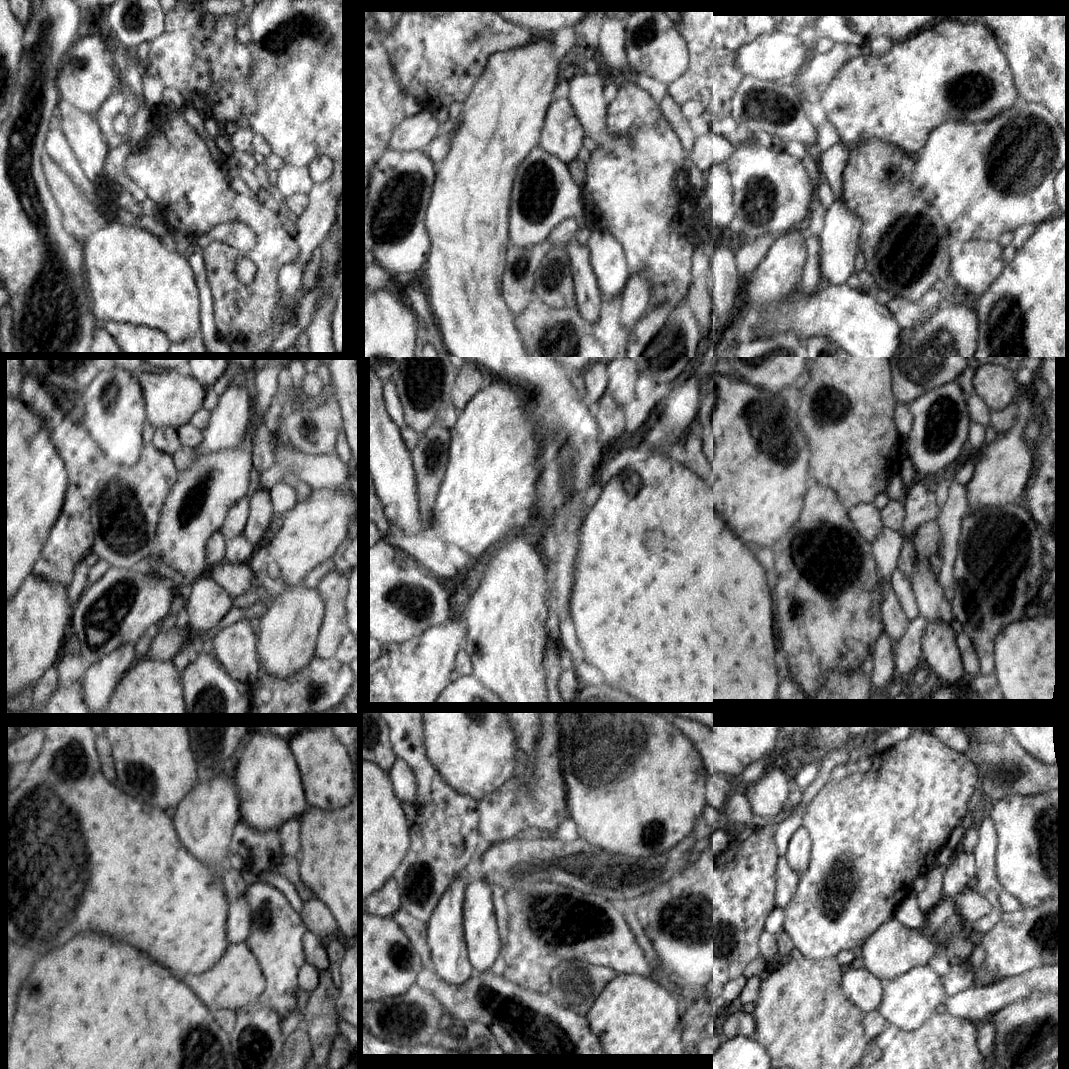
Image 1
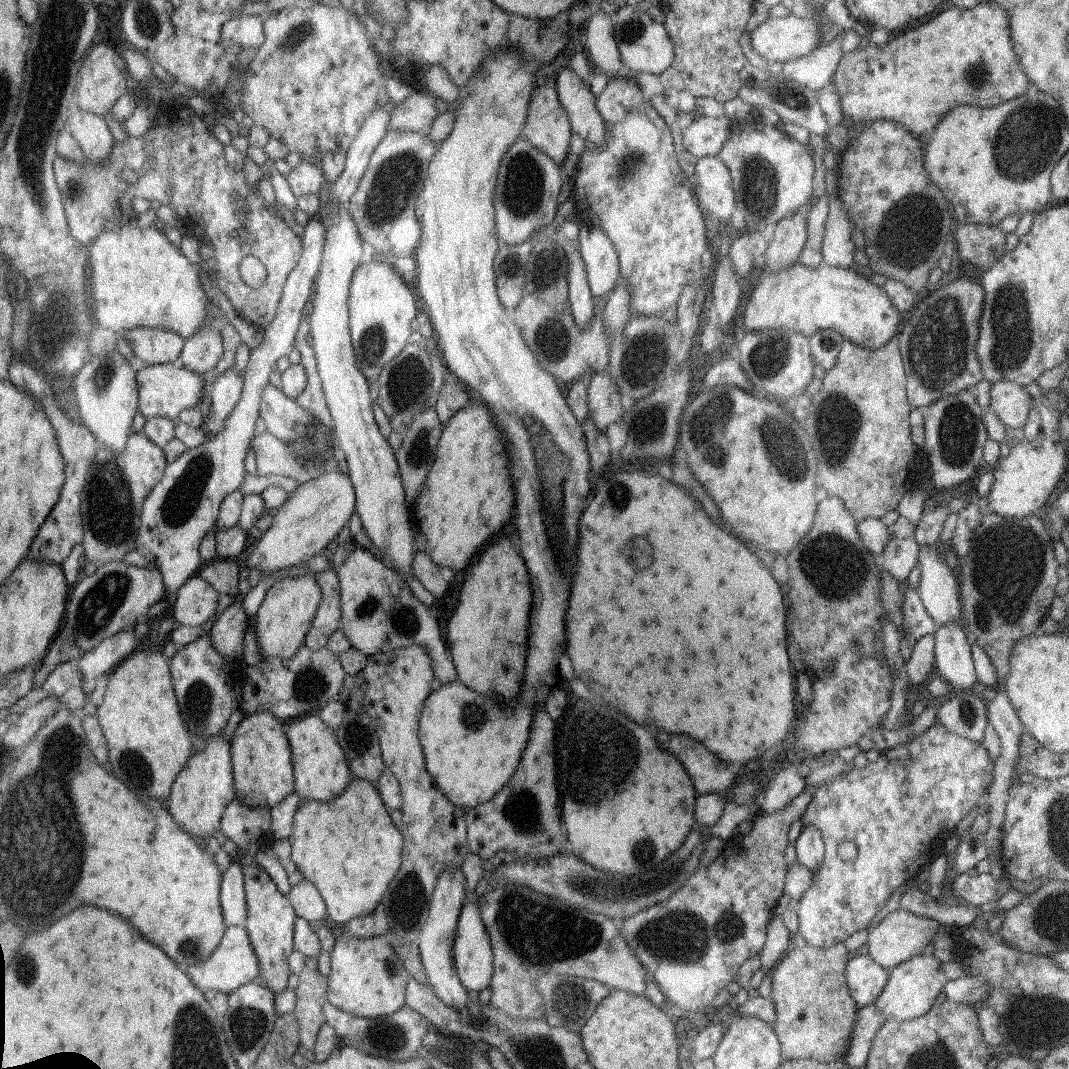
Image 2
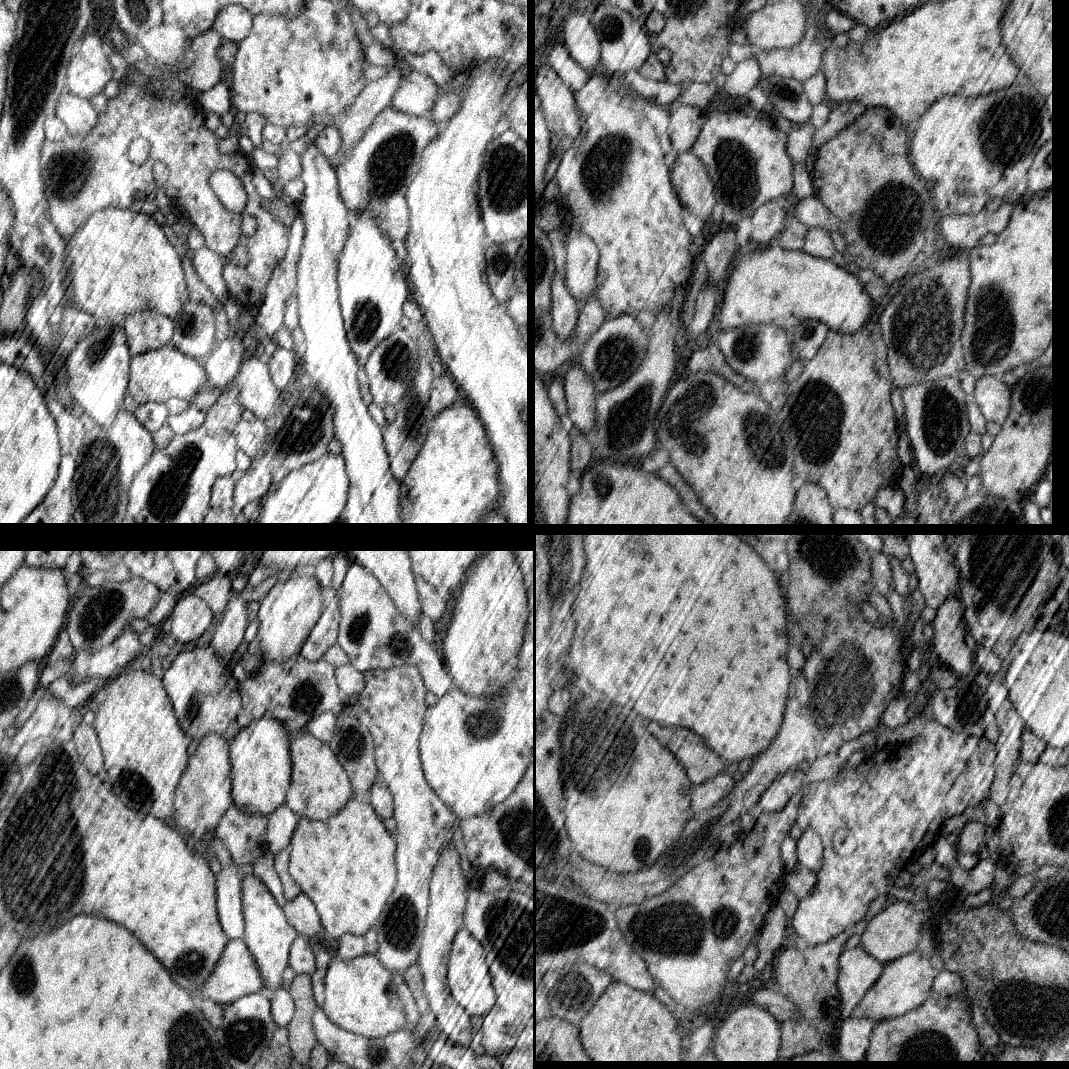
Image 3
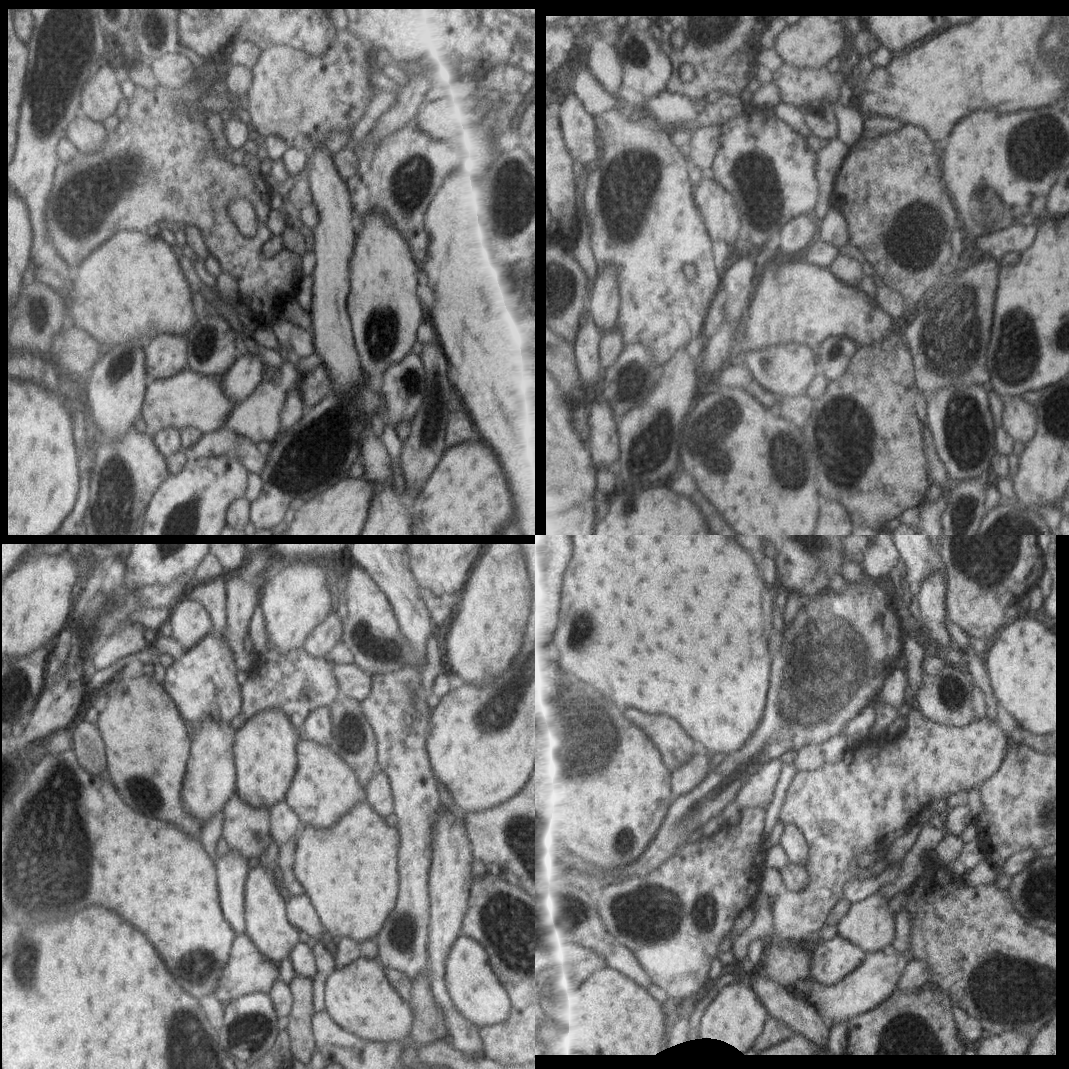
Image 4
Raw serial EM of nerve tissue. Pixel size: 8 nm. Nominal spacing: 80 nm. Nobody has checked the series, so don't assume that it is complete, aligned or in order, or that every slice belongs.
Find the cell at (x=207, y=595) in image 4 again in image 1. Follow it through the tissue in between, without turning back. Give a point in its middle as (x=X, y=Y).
(x=236, y=579)

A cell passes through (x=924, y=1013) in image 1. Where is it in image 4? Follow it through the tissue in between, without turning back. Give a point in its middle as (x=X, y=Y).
(x=875, y=980)

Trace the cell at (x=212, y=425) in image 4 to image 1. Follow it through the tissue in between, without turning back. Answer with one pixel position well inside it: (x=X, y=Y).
(x=172, y=400)

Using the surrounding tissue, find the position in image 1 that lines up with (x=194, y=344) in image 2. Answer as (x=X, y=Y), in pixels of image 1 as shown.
(x=179, y=339)

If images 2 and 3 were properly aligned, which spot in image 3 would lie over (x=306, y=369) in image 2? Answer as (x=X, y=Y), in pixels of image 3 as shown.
(x=298, y=357)

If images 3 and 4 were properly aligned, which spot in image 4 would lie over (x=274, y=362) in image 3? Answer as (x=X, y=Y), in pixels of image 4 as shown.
(x=291, y=390)

